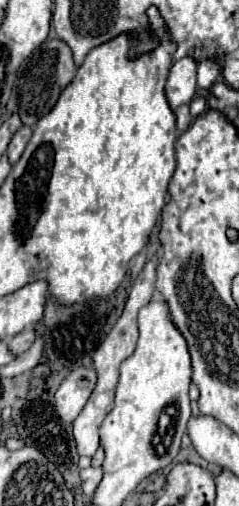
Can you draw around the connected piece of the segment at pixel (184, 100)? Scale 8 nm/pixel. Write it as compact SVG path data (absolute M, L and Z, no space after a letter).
M183 57L175 61L169 69L165 95L169 107L175 111L179 105L191 103L197 91L197 63L191 57Z

